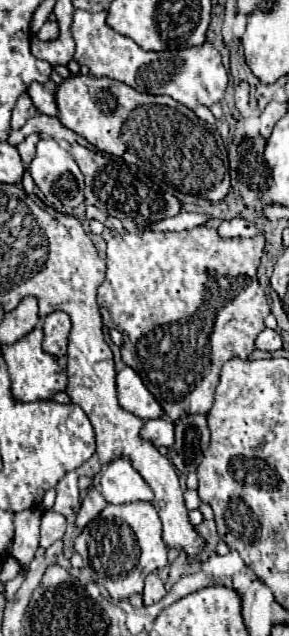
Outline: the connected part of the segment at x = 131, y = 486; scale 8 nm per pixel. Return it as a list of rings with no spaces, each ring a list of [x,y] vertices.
[[[116,458],[106,464],[100,478],[100,492],[110,504],[128,504],[140,500],[150,502],[154,498],[150,486],[126,458]]]

